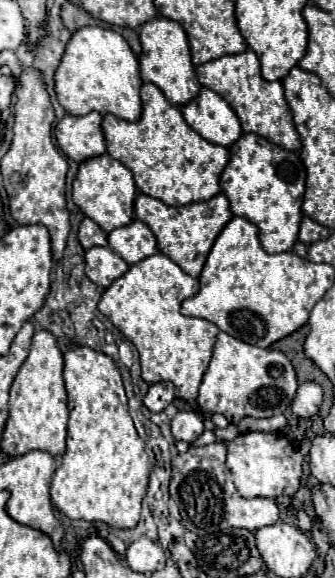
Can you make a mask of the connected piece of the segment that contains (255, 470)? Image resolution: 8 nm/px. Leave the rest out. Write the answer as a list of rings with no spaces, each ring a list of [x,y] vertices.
[[[243,433],[227,443],[227,467],[241,497],[295,495],[301,485],[303,455],[279,433]]]

